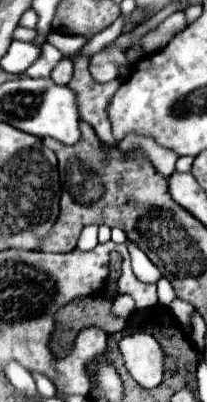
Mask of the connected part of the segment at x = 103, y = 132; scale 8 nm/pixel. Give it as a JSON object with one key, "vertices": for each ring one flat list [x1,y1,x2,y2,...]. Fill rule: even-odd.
{"vertices":[[83,56,73,58,73,64,75,64,75,72,67,86,77,94,81,118,93,126,93,130,105,144,115,146,117,140,115,136,111,136,107,104,111,102,111,96,120,87,121,82,117,79,106,84,95,82,89,72,89,58,83,58]]}

